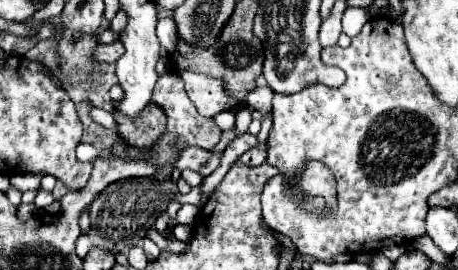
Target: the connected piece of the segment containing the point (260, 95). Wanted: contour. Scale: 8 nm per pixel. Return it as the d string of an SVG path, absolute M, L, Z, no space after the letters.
M268 86L264 88L256 88L248 94L248 104L258 108L258 112L268 118L270 116L270 102L272 102L272 90Z

